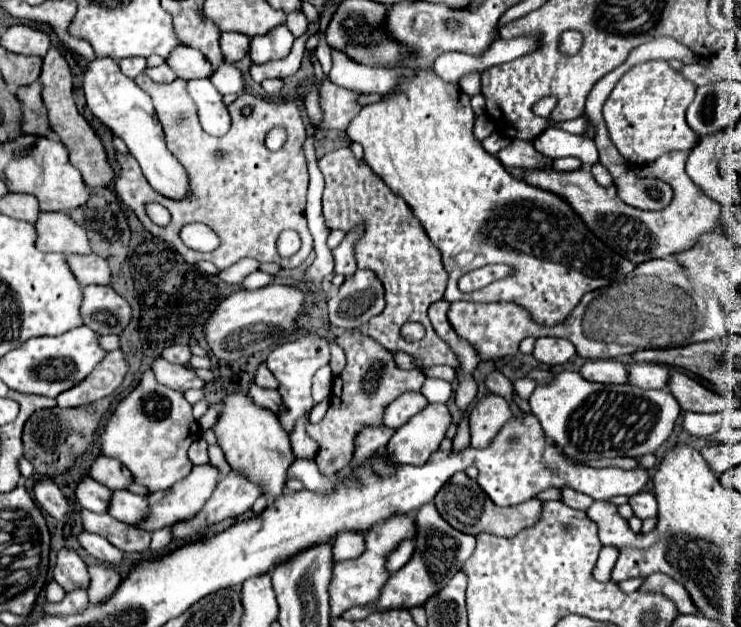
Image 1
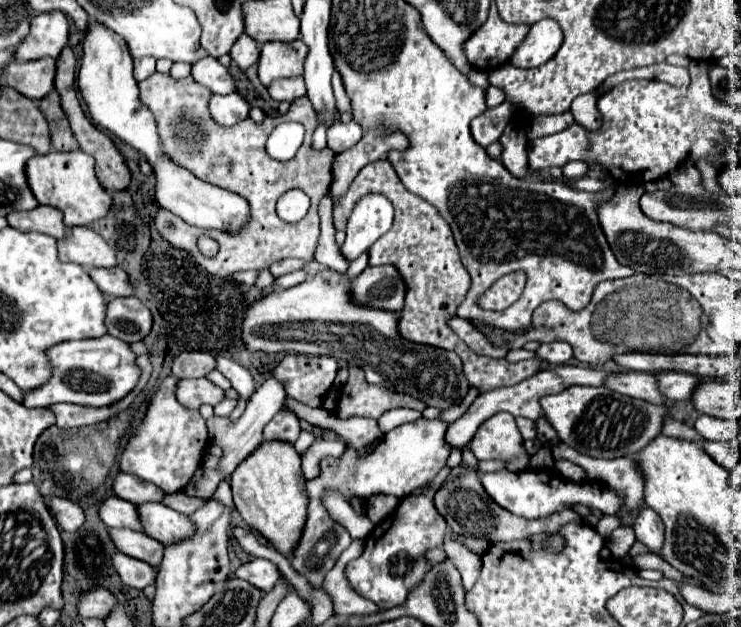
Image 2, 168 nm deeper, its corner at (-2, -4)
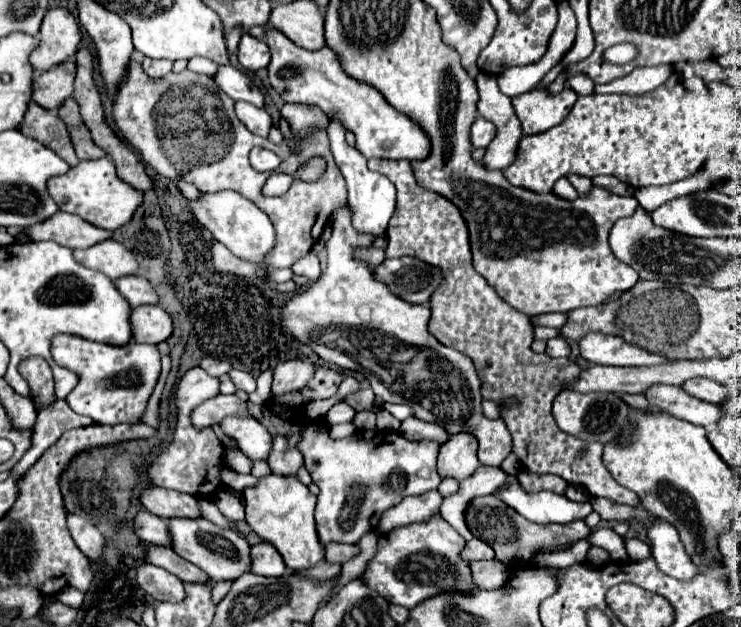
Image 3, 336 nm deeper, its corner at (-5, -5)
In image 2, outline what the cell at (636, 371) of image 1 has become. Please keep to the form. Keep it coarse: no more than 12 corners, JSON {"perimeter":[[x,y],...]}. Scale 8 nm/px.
{"perimeter":[[657,373],[669,399],[691,399],[701,383],[697,375]]}

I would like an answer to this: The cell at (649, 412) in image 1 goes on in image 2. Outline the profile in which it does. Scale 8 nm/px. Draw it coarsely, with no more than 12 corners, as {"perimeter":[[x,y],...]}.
{"perimeter":[[607,387],[541,399],[559,439],[603,459],[639,453],[665,407]]}

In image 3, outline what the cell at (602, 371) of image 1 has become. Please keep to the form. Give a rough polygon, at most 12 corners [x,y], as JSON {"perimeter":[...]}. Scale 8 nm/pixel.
{"perimeter":[[654,384],[646,400],[676,418],[716,424],[718,404],[692,398],[680,386]]}

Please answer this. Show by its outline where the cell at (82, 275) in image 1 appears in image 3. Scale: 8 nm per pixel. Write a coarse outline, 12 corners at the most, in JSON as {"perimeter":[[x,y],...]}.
{"perimeter":[[122,276],[114,282],[132,304],[156,304],[152,284],[142,276]]}

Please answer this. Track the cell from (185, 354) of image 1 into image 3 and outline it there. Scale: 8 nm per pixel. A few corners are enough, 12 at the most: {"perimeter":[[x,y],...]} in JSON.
{"perimeter":[[208,356],[200,368],[210,376],[222,376],[232,366],[226,360]]}

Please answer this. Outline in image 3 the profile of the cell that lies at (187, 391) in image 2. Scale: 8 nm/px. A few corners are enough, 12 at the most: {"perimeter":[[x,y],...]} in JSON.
{"perimeter":[[218,394],[192,412],[192,424],[206,428],[224,416],[246,412],[238,396]]}

